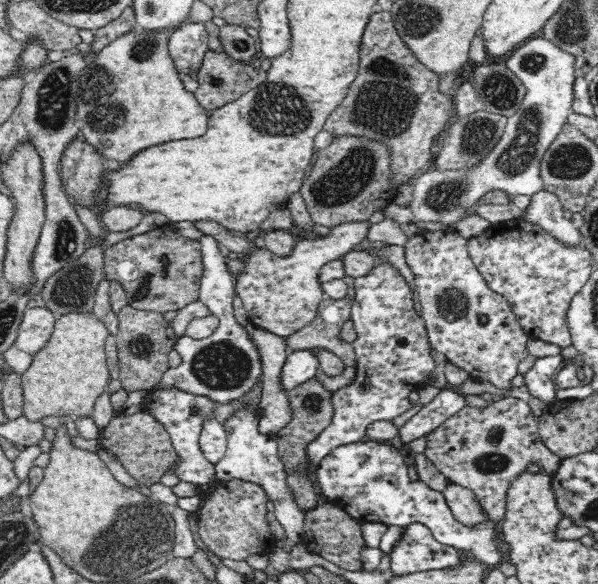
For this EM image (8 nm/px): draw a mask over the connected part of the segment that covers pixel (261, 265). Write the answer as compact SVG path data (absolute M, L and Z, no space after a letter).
M368 220L337 224L323 237L297 241L291 256L285 258L276 256L265 247L242 257L245 270L236 278L234 288L248 312L249 322L280 337L289 336L309 324L324 298L322 284L317 279L321 267L353 251L366 239L371 225Z

